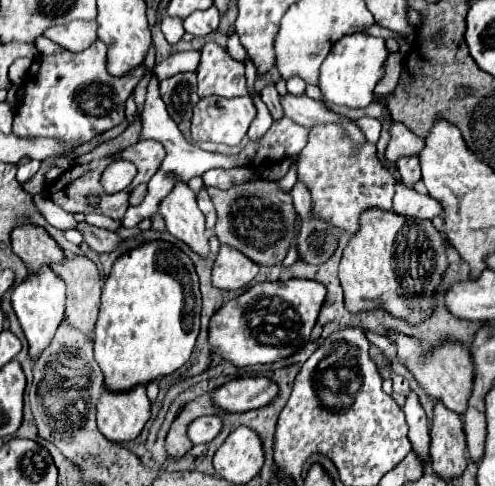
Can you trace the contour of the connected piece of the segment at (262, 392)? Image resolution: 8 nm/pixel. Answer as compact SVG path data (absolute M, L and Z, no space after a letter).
M235 378L211 390L211 400L225 412L247 412L269 404L277 396L277 386L269 378Z

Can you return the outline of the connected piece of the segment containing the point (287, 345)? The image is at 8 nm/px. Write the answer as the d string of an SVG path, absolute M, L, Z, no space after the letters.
M291 278L287 282L253 284L241 296L227 300L209 322L211 352L235 366L269 364L299 352L315 326L319 308L325 300L325 286L307 278Z

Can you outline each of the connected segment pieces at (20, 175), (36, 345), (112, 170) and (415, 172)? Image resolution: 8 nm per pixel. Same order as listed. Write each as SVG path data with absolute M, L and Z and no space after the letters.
M31 160L31 162L27 162L27 164L21 164L21 166L17 168L17 180L19 180L21 184L29 182L29 180L35 176L35 172L39 170L39 164L41 164L41 162L35 162L35 160Z
M43 266L43 270L29 274L19 286L13 288L11 304L29 342L29 354L31 358L37 358L49 346L59 322L65 316L65 282L51 270L51 266Z
M117 160L117 162L111 162L107 166L107 170L103 170L101 186L103 186L105 194L113 194L113 192L127 188L131 184L133 176L135 176L135 166L127 160Z
M411 156L411 158L399 158L399 162L395 162L399 168L399 174L405 182L405 186L413 188L413 184L421 178L421 170L419 170L419 158Z

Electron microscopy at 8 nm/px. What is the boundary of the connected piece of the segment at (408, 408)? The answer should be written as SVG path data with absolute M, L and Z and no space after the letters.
M411 390L407 394L403 412L407 416L407 424L409 424L409 440L413 444L415 454L419 454L423 458L423 462L429 460L429 420L427 414L419 402L419 396Z

